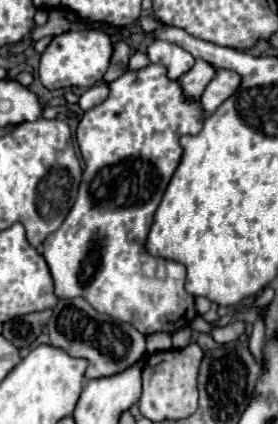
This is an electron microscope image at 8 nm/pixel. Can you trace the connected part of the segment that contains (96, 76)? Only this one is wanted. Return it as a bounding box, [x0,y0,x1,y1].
[40,29,112,89]

